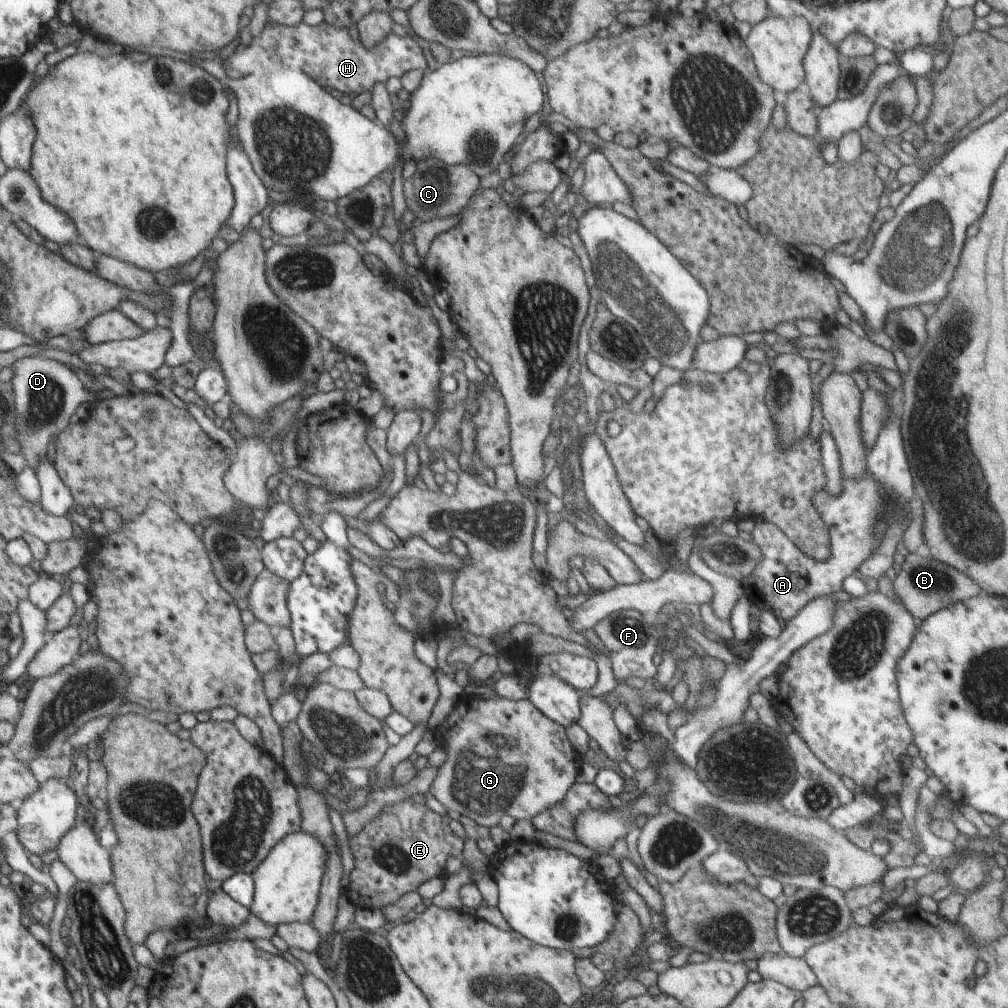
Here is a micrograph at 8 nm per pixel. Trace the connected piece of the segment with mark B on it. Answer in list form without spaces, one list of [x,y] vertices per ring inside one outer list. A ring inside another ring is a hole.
[[[910,553],[905,557],[901,568],[900,574],[893,581],[894,592],[900,598],[904,608],[918,623],[940,609],[949,607],[955,602],[972,598],[982,592],[981,588],[964,573],[934,557]]]

